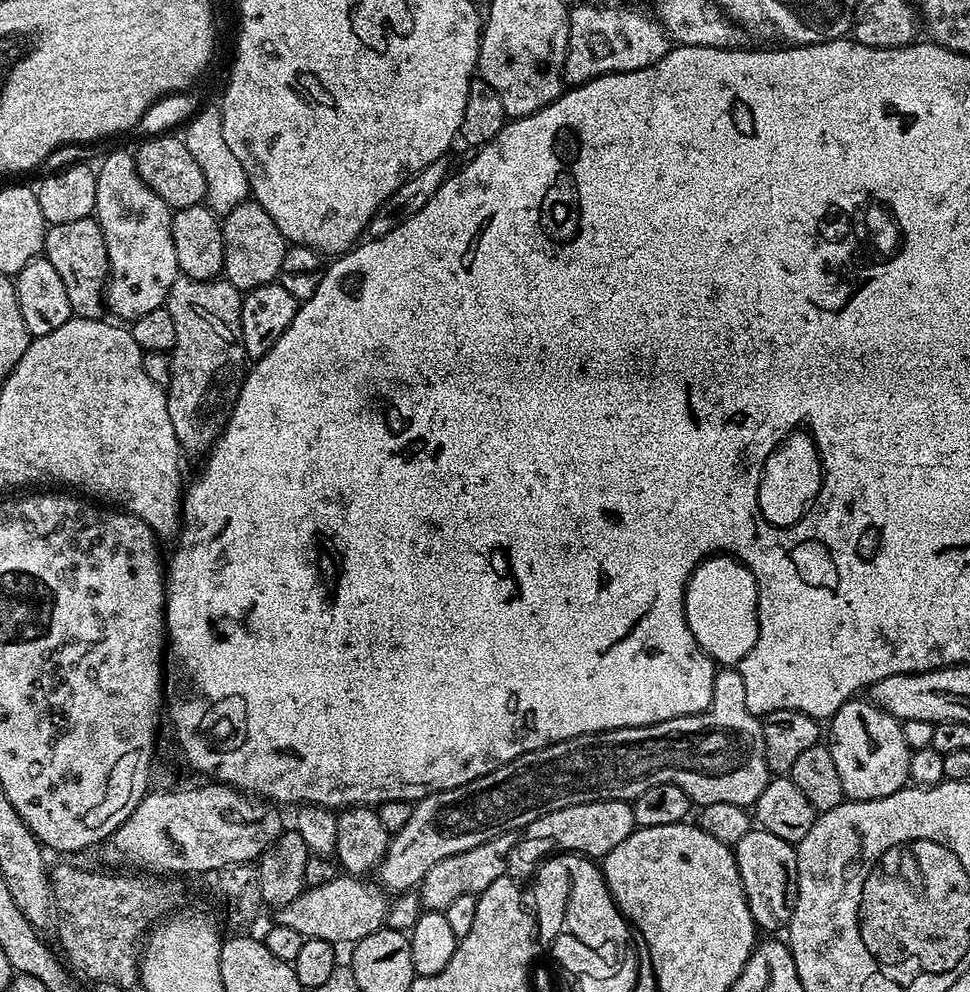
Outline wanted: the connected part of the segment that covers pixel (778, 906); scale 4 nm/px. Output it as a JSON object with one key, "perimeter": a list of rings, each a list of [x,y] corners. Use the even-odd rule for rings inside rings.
{"perimeter":[[[757,827],[748,832],[742,842],[734,845],[738,870],[757,929],[768,934],[776,934],[787,929],[794,914],[798,898],[798,858],[793,845],[787,844],[778,834],[770,834],[766,829]]]}

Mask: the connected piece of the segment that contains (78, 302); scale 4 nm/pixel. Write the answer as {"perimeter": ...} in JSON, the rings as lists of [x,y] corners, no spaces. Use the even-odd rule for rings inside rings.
{"perimeter":[[[89,218],[51,225],[44,233],[42,254],[62,277],[62,283],[66,286],[66,298],[70,298],[73,313],[87,320],[97,319],[102,312],[108,278],[108,255],[98,222],[94,218]]]}

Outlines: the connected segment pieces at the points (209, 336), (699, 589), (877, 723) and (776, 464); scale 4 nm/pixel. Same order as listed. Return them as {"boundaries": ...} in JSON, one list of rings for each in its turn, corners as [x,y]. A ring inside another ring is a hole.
{"boundaries":[[[[177,278],[174,286],[168,295],[166,306],[170,310],[170,318],[174,318],[174,327],[178,338],[174,342],[170,353],[172,362],[172,377],[166,389],[168,394],[168,409],[170,410],[170,422],[174,422],[174,434],[178,438],[181,449],[185,453],[201,452],[207,453],[212,445],[216,443],[216,437],[224,431],[224,425],[228,423],[229,405],[235,401],[236,394],[240,390],[241,384],[244,383],[246,375],[246,357],[244,354],[244,346],[242,344],[242,334],[240,333],[240,302],[242,294],[238,289],[230,283],[229,280],[223,278],[215,278],[212,280],[190,280],[187,278]]],[[[717,554],[701,562],[688,580],[688,589],[684,592],[686,622],[696,634],[701,648],[705,650],[732,644],[744,636],[744,628],[740,624],[724,624],[716,632],[716,604],[720,604],[721,614],[732,620],[745,620],[757,629],[764,625],[764,600],[756,585],[754,574],[742,560],[737,560],[734,556]]],[[[868,698],[847,700],[830,718],[832,733],[826,736],[826,747],[838,766],[838,778],[842,778],[842,790],[850,800],[877,800],[902,790],[910,780],[910,758],[913,749],[908,748],[905,725],[879,708]]],[[[804,430],[790,433],[770,454],[770,458],[766,458],[766,466],[760,475],[758,506],[762,510],[762,518],[779,528],[797,524],[812,507],[823,478],[824,465],[811,435]]]]}

